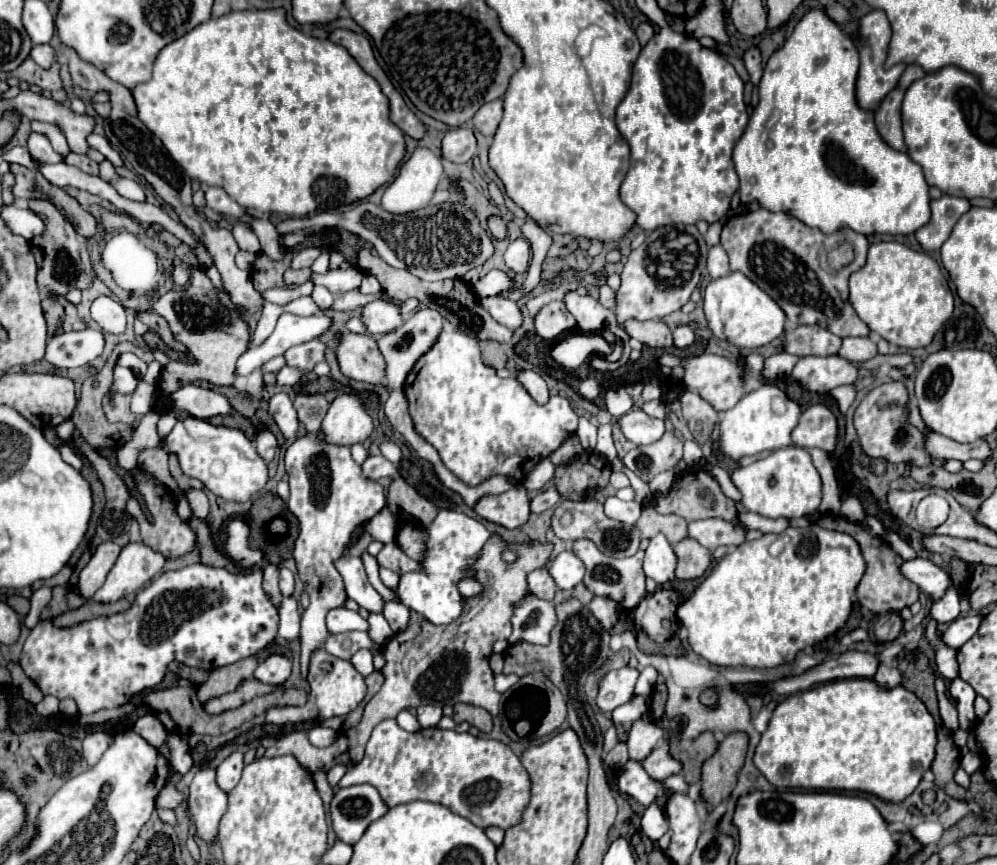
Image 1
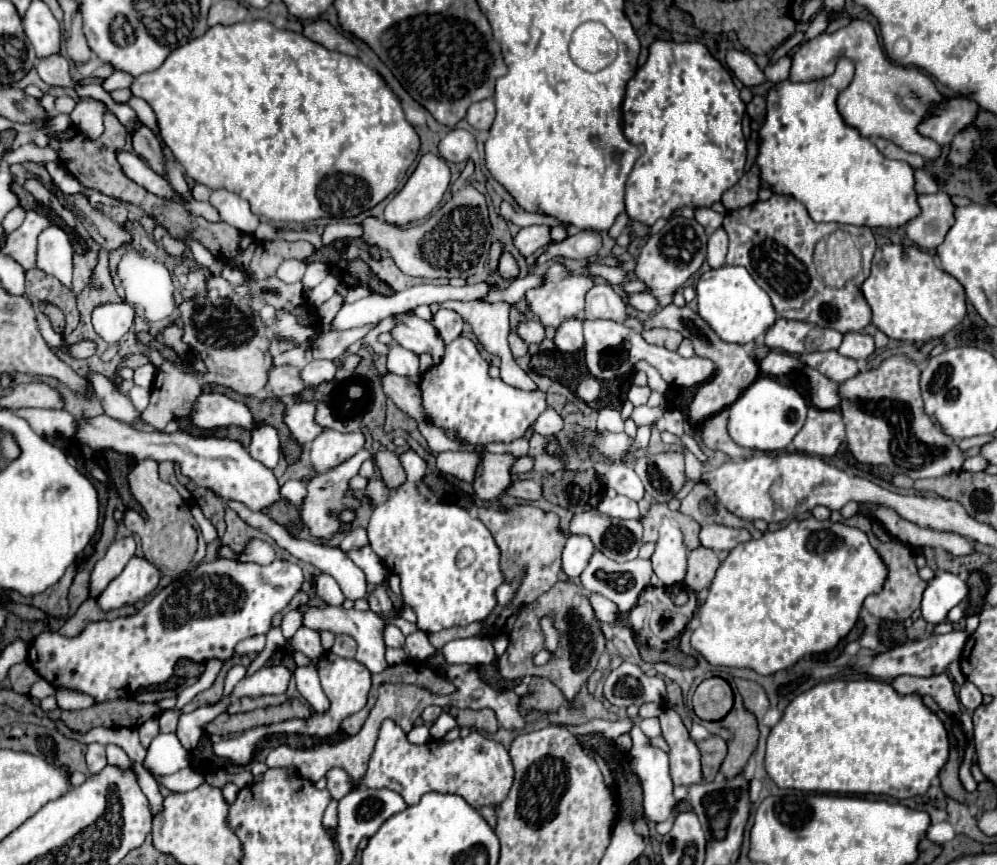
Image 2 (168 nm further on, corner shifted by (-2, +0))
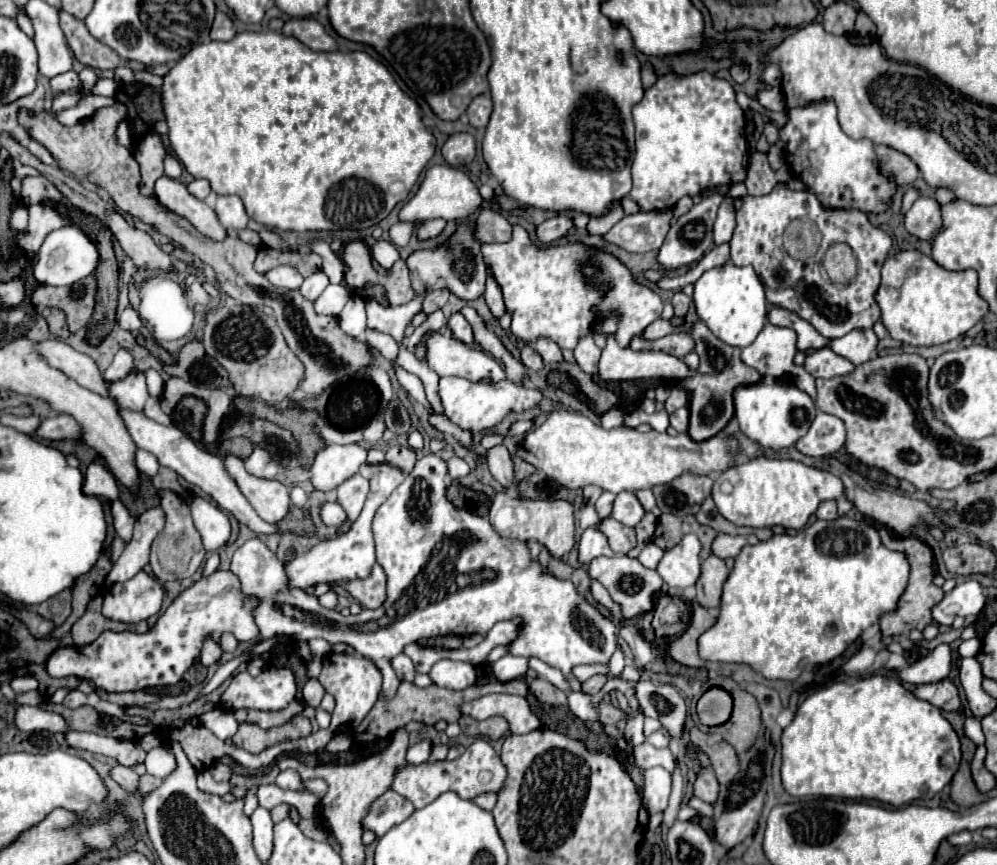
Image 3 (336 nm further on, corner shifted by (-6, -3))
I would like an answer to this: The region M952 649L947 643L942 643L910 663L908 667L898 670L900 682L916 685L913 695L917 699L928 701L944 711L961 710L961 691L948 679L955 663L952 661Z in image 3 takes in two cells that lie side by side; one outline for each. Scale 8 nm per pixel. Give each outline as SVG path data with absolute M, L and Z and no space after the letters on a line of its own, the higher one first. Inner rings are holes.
M942 643L920 657L918 661L910 663L908 667L898 670L897 678L900 682L921 685L936 683L947 679L955 663L952 661L952 649L947 643Z
M941 679L936 683L928 683L916 685L913 695L917 699L928 701L944 711L959 711L961 710L961 691L950 679Z

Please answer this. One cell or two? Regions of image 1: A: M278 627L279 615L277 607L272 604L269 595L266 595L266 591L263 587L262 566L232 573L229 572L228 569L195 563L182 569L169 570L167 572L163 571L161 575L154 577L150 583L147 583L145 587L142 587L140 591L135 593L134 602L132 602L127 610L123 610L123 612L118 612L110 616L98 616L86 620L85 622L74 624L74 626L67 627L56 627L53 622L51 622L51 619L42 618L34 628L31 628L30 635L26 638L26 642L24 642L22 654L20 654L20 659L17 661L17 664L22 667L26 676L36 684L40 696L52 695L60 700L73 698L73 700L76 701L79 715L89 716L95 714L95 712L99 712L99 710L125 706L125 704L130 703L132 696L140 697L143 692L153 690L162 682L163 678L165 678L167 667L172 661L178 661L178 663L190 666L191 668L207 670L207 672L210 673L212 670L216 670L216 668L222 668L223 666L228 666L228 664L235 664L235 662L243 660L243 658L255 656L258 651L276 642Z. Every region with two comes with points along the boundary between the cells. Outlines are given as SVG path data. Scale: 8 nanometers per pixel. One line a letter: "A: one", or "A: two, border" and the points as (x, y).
A: one

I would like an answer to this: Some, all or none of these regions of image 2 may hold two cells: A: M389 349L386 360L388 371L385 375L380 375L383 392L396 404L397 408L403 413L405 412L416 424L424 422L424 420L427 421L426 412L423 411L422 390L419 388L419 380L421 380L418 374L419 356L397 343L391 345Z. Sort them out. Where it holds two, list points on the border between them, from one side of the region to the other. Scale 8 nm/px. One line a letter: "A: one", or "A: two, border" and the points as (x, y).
A: two, border (387, 373), (403, 376), (418, 376)

